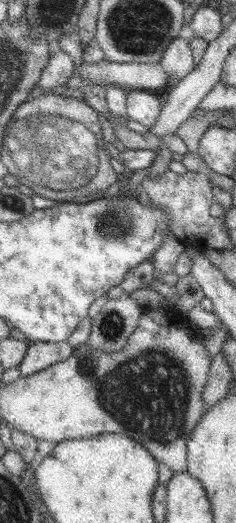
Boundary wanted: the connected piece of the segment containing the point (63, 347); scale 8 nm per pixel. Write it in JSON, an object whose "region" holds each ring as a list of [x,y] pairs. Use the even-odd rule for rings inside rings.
{"region":[[[66,341],[56,343],[29,343],[21,362],[17,365],[19,376],[29,376],[42,371],[71,355],[72,346]]]}

